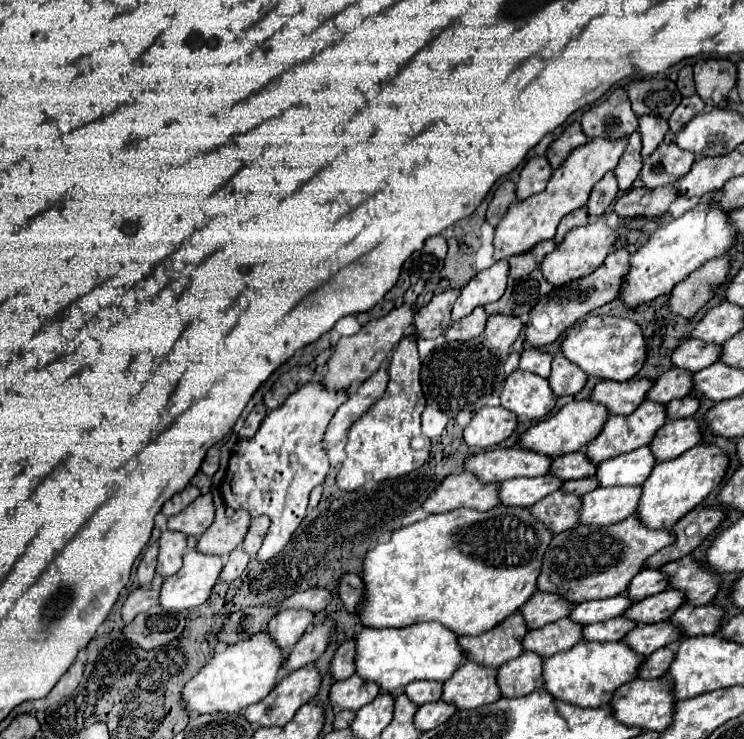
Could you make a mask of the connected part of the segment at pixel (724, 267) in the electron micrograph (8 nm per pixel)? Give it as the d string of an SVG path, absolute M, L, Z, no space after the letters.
M722 255L720 259L708 261L704 269L696 271L694 275L678 283L672 289L670 301L668 301L672 313L682 315L686 319L694 317L704 307L704 303L710 297L714 297L712 287L728 283L726 273L728 273L728 255Z

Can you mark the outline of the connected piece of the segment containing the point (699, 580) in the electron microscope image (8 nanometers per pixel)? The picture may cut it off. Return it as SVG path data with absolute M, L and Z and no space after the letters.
M690 555L680 561L666 563L660 571L666 575L668 587L684 591L684 601L694 607L708 605L718 591L718 575L704 569Z

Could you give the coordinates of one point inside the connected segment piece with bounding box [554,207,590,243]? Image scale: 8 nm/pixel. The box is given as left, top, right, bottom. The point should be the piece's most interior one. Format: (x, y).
(576, 218)

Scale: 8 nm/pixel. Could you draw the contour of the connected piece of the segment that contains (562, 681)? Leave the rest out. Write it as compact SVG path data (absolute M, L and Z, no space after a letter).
M622 641L616 643L576 643L568 651L560 651L544 661L544 689L560 701L576 707L604 707L610 703L612 691L636 677L636 667L644 657L632 653Z

